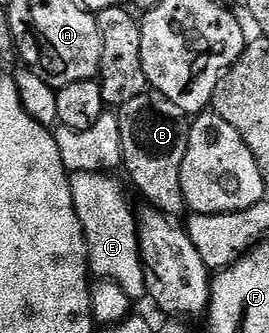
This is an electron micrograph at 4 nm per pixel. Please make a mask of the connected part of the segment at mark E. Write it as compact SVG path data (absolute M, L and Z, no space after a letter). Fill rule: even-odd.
M107 172L72 173L70 187L78 219L88 244L88 264L97 278L118 283L133 299L147 298L148 288L140 258L136 213L124 189Z

